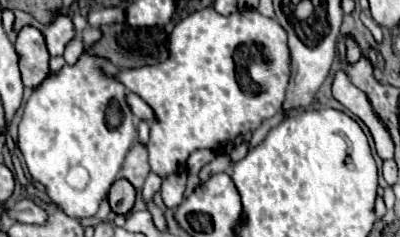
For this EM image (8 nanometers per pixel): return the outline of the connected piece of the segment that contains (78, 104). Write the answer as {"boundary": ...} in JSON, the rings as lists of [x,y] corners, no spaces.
{"boundary":[[[83,53],[75,65],[65,65],[57,75],[49,75],[29,97],[19,123],[19,149],[29,173],[45,187],[47,197],[73,219],[93,217],[111,185],[119,179],[123,159],[137,139],[133,113],[125,103],[127,89],[101,71],[101,59]]]}

